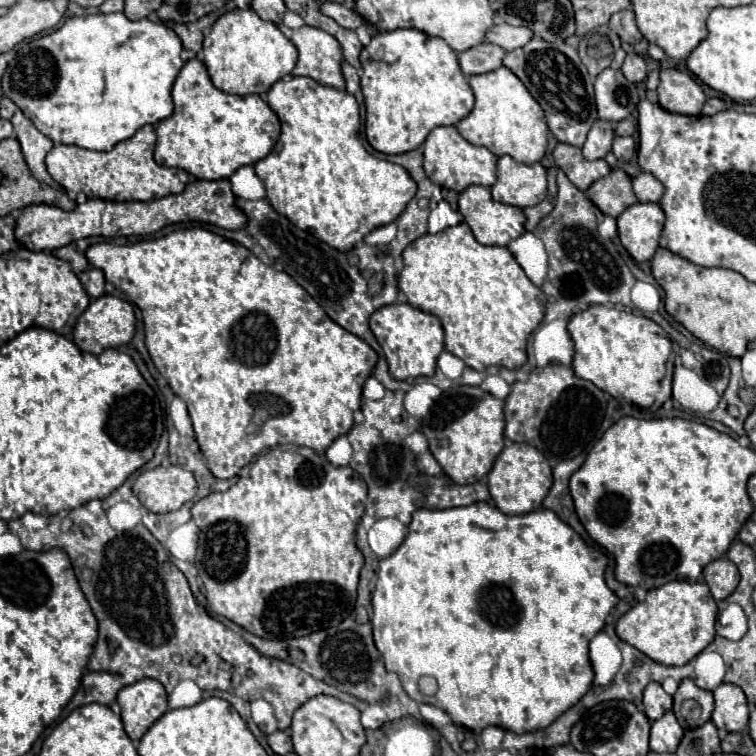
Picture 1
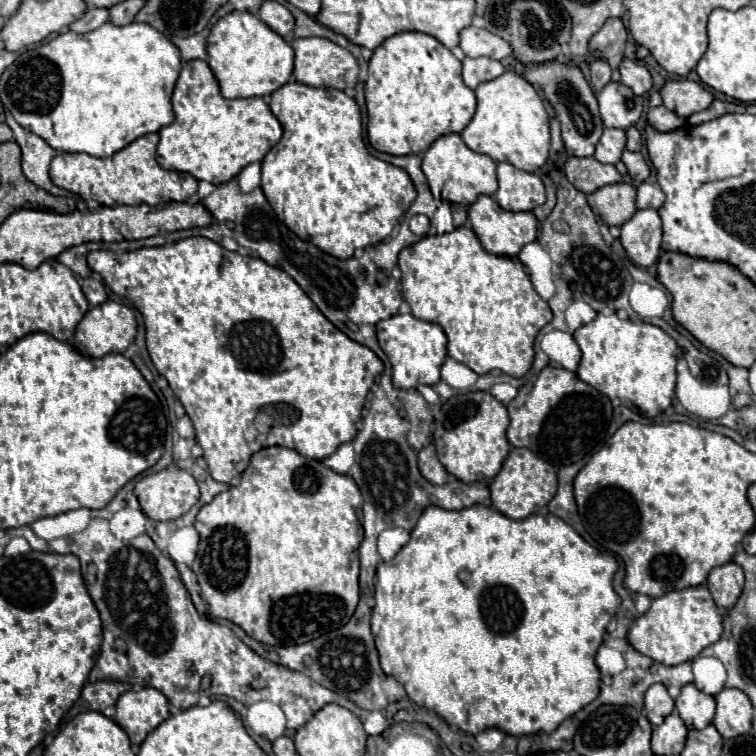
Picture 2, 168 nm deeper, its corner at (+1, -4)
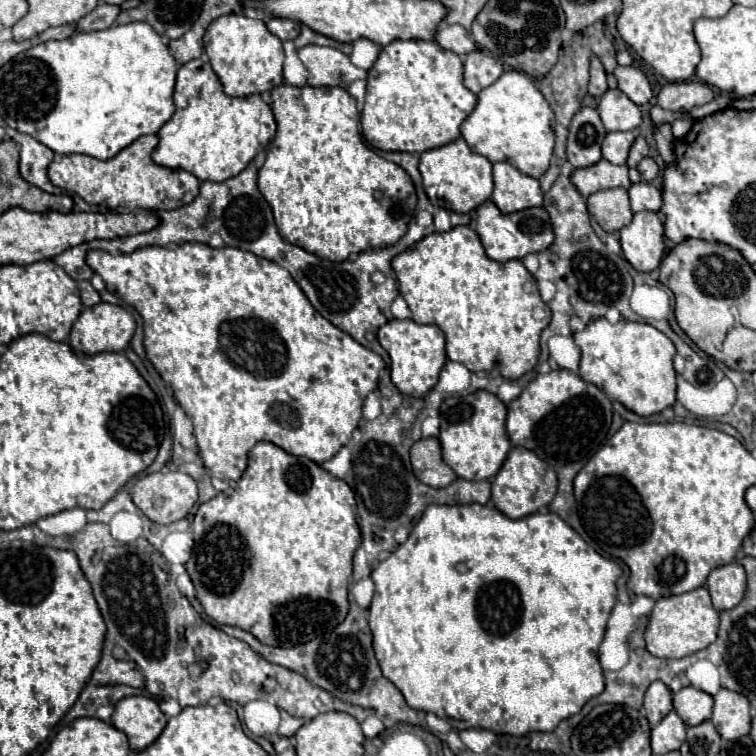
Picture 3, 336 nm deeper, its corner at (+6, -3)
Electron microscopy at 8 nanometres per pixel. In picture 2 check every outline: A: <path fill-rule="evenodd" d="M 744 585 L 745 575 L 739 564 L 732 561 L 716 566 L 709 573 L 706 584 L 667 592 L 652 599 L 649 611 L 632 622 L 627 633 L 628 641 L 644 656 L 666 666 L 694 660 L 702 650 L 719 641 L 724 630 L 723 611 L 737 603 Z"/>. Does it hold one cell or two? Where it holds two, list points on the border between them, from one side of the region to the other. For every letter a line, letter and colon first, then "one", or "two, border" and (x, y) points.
A: two, border (706, 584), (714, 603), (723, 610)

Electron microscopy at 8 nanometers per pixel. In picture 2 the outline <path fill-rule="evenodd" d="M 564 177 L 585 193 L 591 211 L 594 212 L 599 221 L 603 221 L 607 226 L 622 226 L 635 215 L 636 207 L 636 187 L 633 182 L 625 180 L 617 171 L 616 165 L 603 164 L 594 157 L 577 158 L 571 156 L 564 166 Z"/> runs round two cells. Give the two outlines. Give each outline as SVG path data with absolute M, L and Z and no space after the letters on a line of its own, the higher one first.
M576 156L567 159L564 177L567 177L567 180L585 195L599 190L602 186L625 180L617 171L616 165L603 164L594 157L577 158Z
M629 180L602 186L586 197L591 211L599 221L603 221L610 227L622 226L638 210L636 207L636 187Z

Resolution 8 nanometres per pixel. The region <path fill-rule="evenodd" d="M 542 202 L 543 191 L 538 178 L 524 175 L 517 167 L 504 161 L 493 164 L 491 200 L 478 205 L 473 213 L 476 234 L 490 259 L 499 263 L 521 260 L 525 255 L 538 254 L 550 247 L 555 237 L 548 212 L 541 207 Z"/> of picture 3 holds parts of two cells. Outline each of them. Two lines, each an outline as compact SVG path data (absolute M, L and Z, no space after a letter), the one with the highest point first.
M510 163L493 164L493 193L491 200L502 213L514 213L541 207L543 191L538 178L524 175Z
M489 200L475 208L473 217L476 222L476 234L484 246L486 255L499 263L511 259L521 260L530 253L538 254L539 251L550 247L555 239L548 212L542 207L531 207L507 214L499 211L496 204Z

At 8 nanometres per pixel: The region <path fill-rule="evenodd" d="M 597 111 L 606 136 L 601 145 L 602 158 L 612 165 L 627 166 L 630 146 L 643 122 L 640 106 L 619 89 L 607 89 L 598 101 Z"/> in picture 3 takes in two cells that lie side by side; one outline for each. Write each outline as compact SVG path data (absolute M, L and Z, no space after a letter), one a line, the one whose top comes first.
M617 88L607 89L597 108L606 132L636 131L643 122L640 106Z
M636 131L607 132L601 145L602 158L612 165L627 166L630 146L636 136Z

